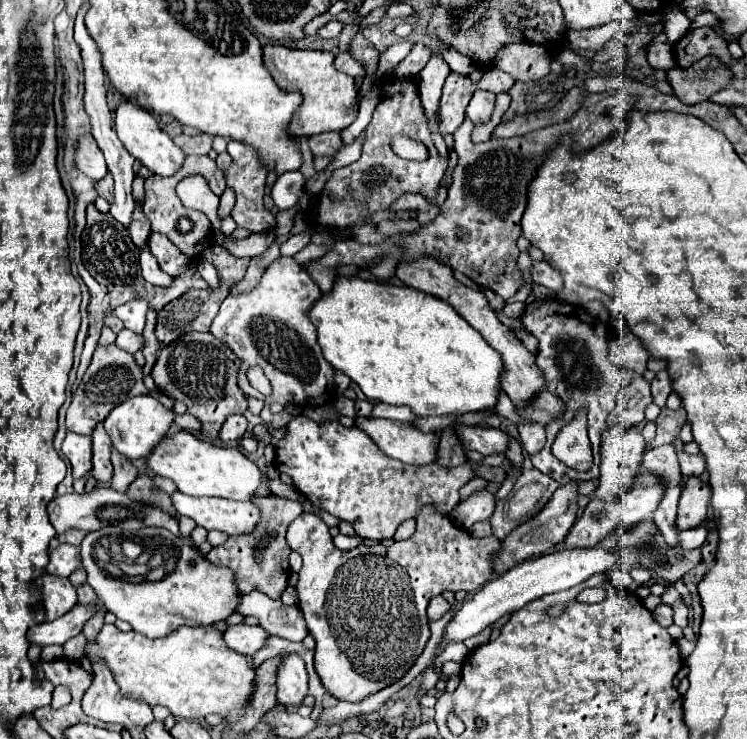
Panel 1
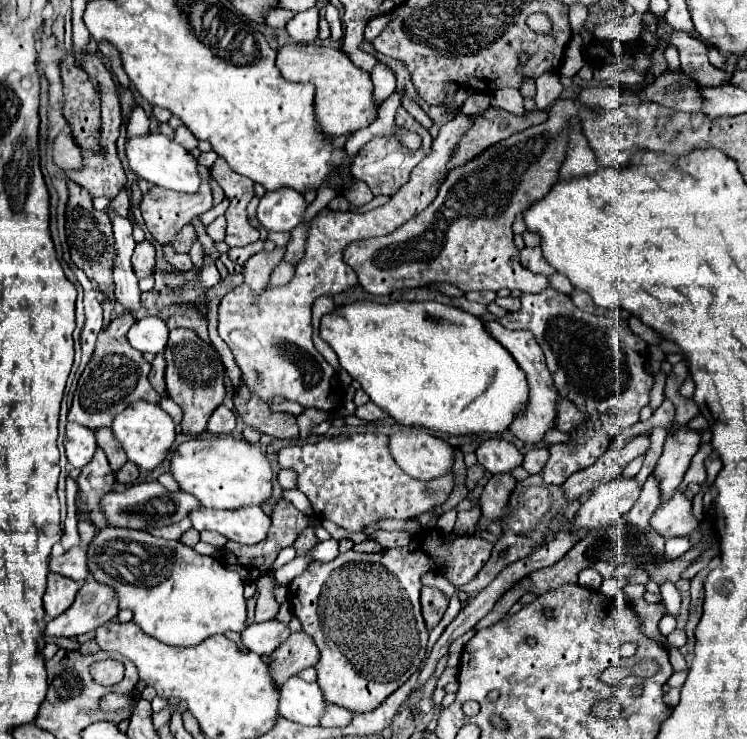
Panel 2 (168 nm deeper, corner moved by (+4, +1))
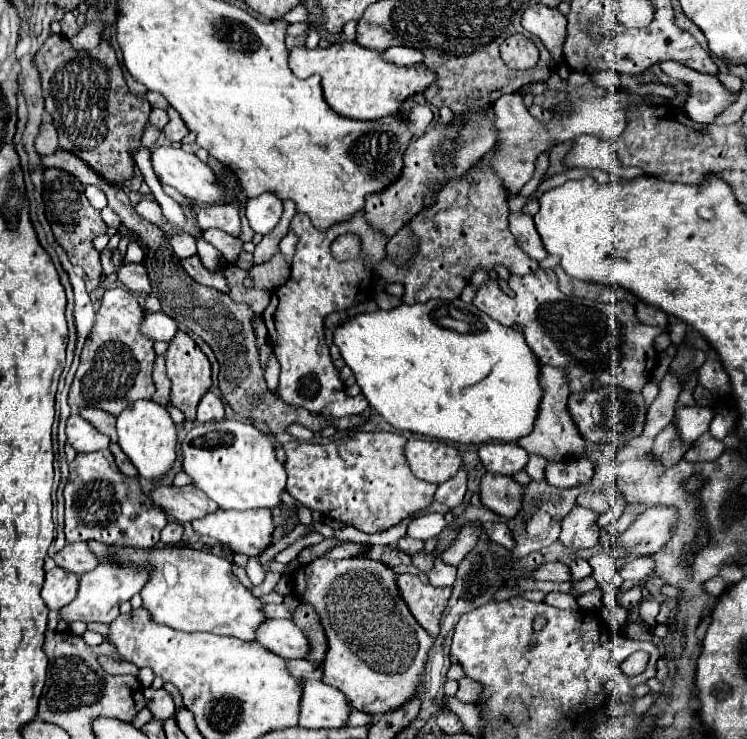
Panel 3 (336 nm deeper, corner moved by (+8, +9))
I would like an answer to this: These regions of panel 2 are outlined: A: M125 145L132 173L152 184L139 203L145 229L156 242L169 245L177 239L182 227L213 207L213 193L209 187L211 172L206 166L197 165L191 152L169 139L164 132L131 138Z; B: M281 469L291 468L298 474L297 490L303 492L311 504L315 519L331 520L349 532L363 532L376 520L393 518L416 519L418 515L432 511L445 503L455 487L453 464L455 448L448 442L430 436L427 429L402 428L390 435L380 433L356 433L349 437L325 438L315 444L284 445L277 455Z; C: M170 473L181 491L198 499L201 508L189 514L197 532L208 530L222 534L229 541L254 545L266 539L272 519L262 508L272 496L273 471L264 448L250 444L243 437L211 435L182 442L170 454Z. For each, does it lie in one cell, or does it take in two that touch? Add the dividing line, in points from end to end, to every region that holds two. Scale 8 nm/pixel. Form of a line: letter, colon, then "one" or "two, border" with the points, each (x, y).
A: two, border (198, 165), (200, 184), (193, 193), (152, 185)
B: two, border (389, 437), (388, 449), (393, 459), (412, 477), (426, 481), (446, 475), (452, 471)
C: two, border (201, 507), (219, 509), (237, 509), (244, 506), (259, 507)

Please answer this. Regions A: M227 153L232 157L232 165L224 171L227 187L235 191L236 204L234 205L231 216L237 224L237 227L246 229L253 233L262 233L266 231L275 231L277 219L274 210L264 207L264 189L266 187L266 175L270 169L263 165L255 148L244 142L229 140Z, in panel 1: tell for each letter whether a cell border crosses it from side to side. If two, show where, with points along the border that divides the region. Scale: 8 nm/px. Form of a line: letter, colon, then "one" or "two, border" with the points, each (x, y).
A: one

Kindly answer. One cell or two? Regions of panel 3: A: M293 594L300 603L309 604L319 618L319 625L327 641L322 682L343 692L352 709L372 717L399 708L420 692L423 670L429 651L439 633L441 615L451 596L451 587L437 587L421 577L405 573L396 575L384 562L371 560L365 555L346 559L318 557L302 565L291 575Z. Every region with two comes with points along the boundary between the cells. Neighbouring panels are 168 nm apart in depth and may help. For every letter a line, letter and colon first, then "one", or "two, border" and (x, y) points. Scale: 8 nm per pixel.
A: two, border (397, 575), (396, 582), (405, 603), (409, 607), (409, 612), (434, 637)

